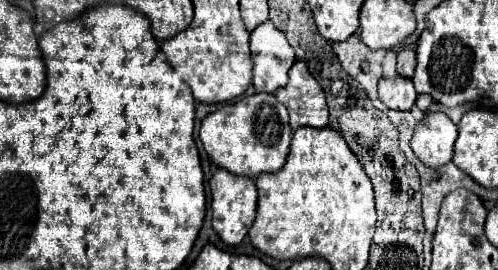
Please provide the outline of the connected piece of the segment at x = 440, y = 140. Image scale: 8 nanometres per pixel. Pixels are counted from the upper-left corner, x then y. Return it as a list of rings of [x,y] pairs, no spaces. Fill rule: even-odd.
[[[427,112],[415,126],[411,148],[417,158],[429,166],[439,168],[453,158],[453,144],[457,140],[457,126],[443,112]]]

